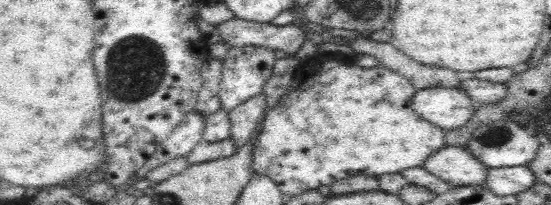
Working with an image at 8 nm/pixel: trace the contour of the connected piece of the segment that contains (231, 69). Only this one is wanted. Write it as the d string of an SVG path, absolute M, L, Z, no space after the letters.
M229 46L222 59L222 80L219 86L220 108L229 112L261 93L263 82L271 76L276 61L273 51L260 46Z

